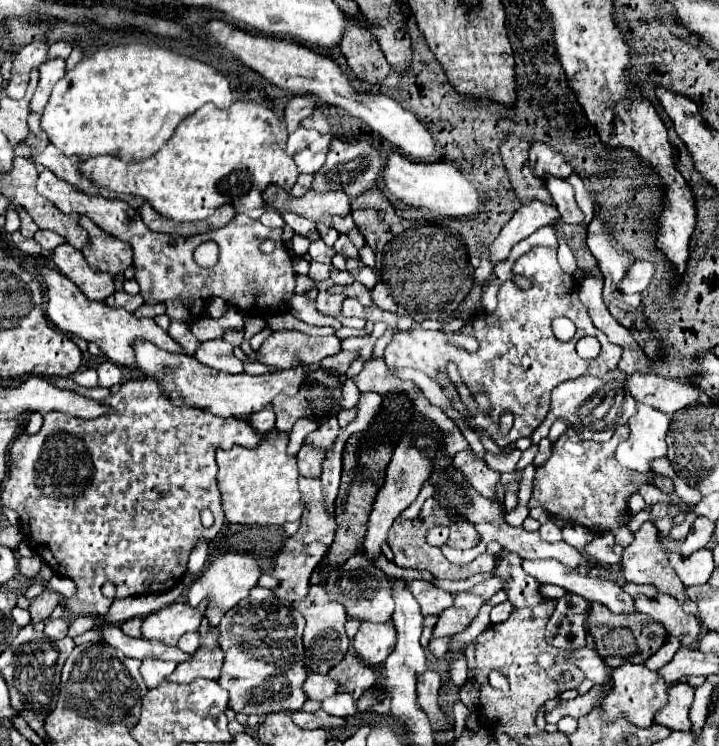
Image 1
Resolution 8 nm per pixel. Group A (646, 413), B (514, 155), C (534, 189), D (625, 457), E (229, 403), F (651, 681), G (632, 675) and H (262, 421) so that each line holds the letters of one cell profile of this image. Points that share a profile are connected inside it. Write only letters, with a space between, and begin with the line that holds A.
A D
B C
E
F G
H

